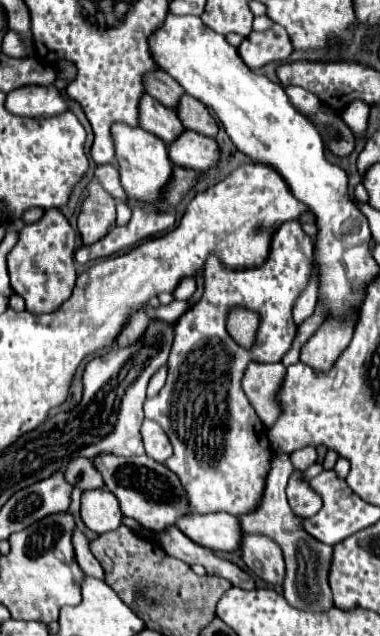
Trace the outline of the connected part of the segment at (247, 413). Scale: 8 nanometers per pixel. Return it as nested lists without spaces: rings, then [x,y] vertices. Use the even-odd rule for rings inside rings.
[[[292,220],[282,224],[282,228],[272,238],[272,248],[266,264],[252,270],[224,270],[216,266],[216,260],[206,264],[204,272],[204,294],[202,298],[176,322],[176,336],[168,358],[168,380],[164,388],[144,402],[144,416],[162,426],[174,446],[174,454],[166,460],[166,466],[178,474],[182,484],[186,484],[186,492],[190,496],[190,504],[194,504],[196,512],[212,514],[212,512],[228,512],[234,516],[244,516],[254,512],[264,496],[266,478],[272,468],[274,452],[270,448],[264,424],[254,412],[242,390],[242,378],[250,362],[260,364],[276,364],[282,356],[292,348],[292,340],[296,336],[296,324],[292,320],[292,306],[306,286],[312,264],[312,238],[302,230],[302,224]],[[230,306],[246,306],[254,310],[260,318],[260,330],[256,334],[256,342],[252,348],[238,346],[230,334],[226,332],[226,312]]]

